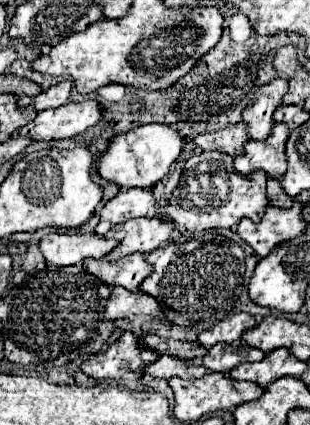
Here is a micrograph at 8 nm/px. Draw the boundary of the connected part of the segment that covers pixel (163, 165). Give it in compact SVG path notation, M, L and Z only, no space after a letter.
M145 124L127 132L119 132L111 138L107 150L101 154L97 162L97 174L117 184L119 188L151 188L159 182L177 160L183 148L183 138L165 124Z

